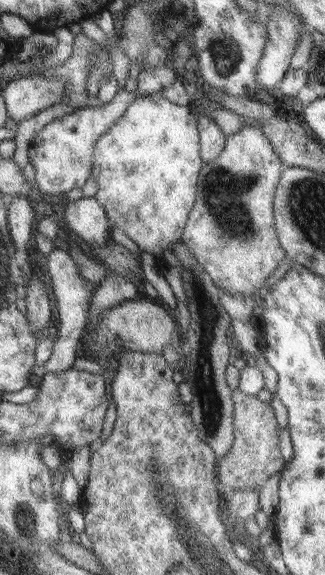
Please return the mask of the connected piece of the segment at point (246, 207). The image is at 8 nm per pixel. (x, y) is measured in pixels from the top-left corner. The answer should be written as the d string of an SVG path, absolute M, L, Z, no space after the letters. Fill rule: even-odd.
M257 124L244 125L239 132L227 136L223 152L214 161L204 163L197 181L195 205L189 211L182 241L217 288L231 294L254 295L266 283L265 279L281 265L281 261L288 257L277 237L273 211L276 187L284 169L285 165L271 141Z

